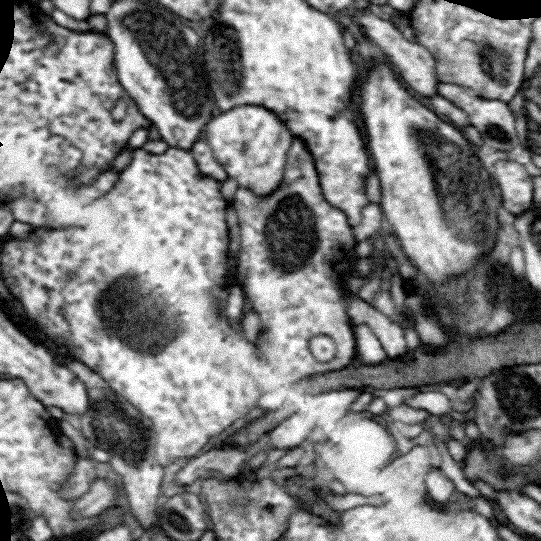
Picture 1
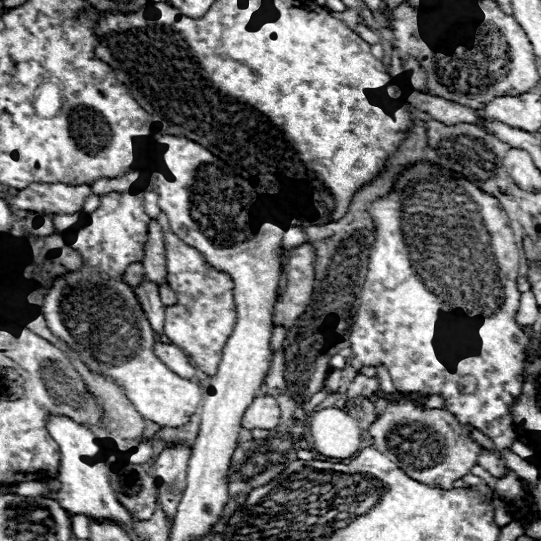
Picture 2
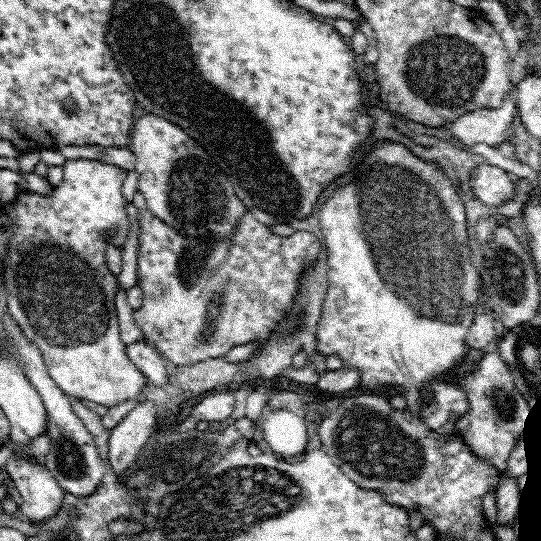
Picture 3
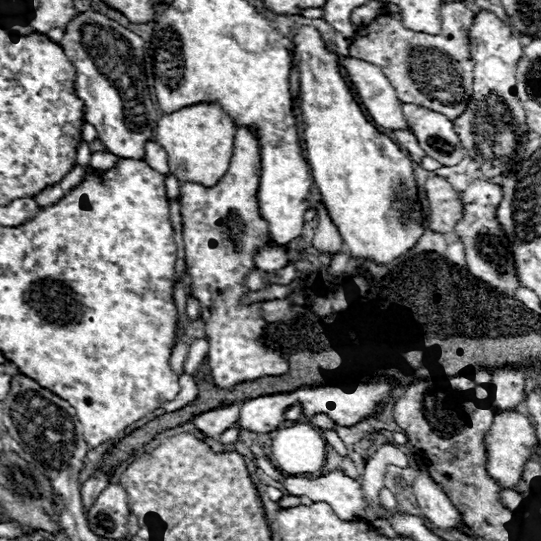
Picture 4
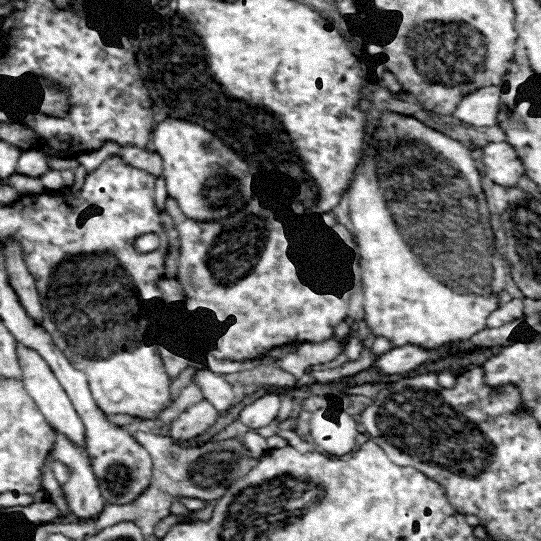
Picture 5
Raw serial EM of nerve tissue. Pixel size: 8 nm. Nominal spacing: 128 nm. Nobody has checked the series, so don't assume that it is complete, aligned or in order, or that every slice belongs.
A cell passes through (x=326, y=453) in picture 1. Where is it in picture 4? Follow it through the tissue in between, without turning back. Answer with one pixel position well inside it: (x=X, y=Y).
(x=341, y=492)

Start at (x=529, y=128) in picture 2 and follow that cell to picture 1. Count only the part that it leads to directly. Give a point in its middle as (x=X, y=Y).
(x=484, y=114)

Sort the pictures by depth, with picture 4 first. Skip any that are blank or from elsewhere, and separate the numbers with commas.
4, 1, 5, 3, 2

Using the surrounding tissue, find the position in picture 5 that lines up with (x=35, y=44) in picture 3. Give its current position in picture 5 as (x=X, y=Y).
(x=48, y=67)

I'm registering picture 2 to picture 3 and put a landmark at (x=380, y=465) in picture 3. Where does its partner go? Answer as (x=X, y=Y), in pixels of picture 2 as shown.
(x=431, y=454)

